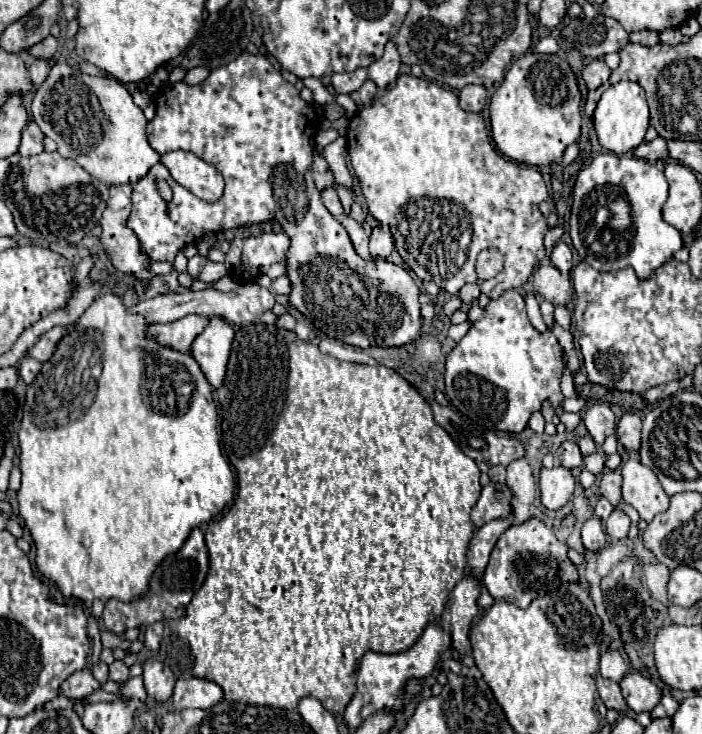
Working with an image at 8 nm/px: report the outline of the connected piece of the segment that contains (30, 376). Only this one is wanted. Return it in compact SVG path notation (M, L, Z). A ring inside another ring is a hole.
M24 357L22 363L20 363L20 367L18 367L20 379L22 379L26 385L30 385L30 383L34 381L34 377L38 375L40 367L42 367L40 361L36 361L36 359L32 359L32 357Z

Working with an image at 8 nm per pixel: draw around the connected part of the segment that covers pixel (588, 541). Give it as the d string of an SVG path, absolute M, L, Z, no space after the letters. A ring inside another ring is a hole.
M590 517L582 527L582 543L588 551L600 551L606 545L606 533L598 517Z

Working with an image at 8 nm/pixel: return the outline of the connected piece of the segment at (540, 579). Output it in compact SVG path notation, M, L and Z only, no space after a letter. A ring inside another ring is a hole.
M532 517L522 525L512 525L508 531L500 535L496 547L492 549L482 583L496 601L512 599L520 609L524 609L532 603L532 599L550 593L552 589L564 583L578 581L578 571L566 557L566 551L568 547L560 543L556 535L540 519ZM516 581L518 581L518 591L514 585Z

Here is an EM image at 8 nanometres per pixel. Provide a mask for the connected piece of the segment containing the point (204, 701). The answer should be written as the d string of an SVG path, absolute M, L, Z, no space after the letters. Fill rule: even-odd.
M190 677L190 679L178 679L172 695L172 705L176 711L182 709L208 709L214 703L222 699L222 687L214 681Z

